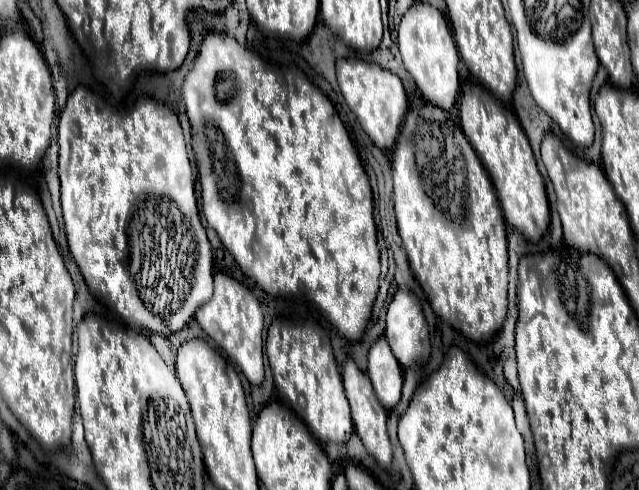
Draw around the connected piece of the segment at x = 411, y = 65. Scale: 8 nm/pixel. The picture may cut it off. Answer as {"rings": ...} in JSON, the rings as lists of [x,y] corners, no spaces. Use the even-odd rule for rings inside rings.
{"rings":[[[419,2],[411,6],[407,14],[401,18],[397,32],[399,32],[399,50],[403,56],[405,70],[415,80],[423,98],[433,106],[439,106],[441,110],[449,112],[459,96],[459,74],[457,74],[459,52],[453,42],[453,34],[449,30],[447,20],[431,4]]]}

